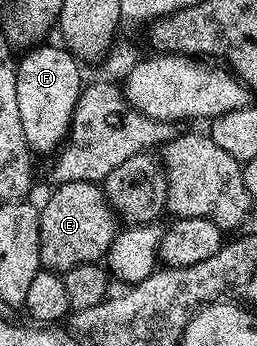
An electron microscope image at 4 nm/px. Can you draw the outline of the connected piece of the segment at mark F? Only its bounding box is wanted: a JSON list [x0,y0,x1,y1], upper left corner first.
[16,44,82,155]

